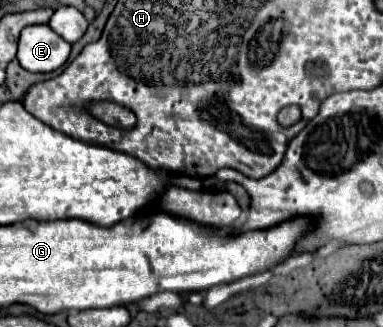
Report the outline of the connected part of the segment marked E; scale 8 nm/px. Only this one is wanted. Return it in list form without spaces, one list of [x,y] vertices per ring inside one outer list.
[[[37,24],[23,28],[17,60],[29,72],[53,72],[67,62],[69,52],[69,42],[59,38],[47,24]]]

